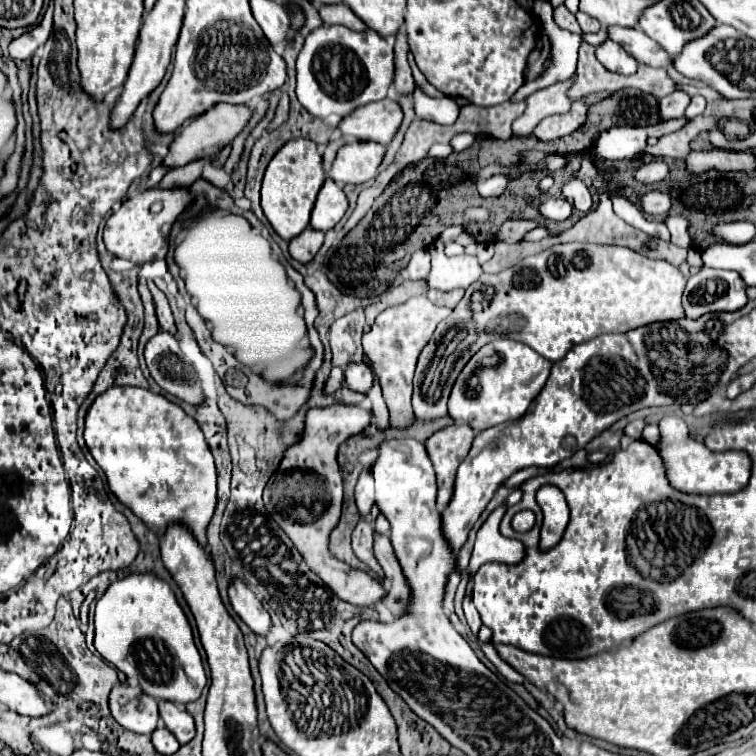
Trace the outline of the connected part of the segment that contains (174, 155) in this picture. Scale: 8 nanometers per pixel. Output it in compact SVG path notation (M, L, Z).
M217 103L217 107L211 107L209 111L205 111L205 115L189 121L189 125L177 133L175 141L169 147L169 155L165 157L163 163L169 167L181 167L193 159L217 155L225 145L229 145L245 129L251 117L253 117L253 107L247 103L241 103L241 105Z

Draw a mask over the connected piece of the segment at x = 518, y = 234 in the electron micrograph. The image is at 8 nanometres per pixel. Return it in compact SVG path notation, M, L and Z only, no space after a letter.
M507 221L507 223L503 223L503 227L497 233L497 241L517 243L525 235L525 231L529 231L533 227L537 227L535 221Z

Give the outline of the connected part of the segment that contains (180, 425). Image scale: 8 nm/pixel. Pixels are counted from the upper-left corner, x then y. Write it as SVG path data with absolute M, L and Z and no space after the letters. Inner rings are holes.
M113 387L93 401L85 419L85 443L89 453L103 469L111 493L157 537L163 537L171 525L181 523L195 535L201 547L211 553L207 543L207 525L211 523L217 507L217 475L205 437L197 421L189 417L177 403L169 401L167 397L139 395L139 387Z

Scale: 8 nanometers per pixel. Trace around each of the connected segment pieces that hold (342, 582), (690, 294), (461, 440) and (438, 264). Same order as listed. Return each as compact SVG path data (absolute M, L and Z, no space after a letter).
M331 405L325 409L311 409L307 413L305 433L301 441L285 451L277 473L269 479L269 485L263 493L265 509L293 539L307 565L329 585L329 589L335 591L335 595L339 595L347 603L363 607L381 601L385 597L385 587L377 579L369 577L365 571L351 569L343 561L335 559L327 549L327 537L341 517L343 487L341 471L335 459L337 449L345 439L363 433L369 423L371 411L357 405Z
M699 267L697 275L691 275L685 291L683 291L683 311L687 319L699 319L705 313L713 311L737 311L747 303L745 295L745 283L735 271L725 269L711 269L711 267Z
M449 425L445 429L439 429L435 435L431 435L425 441L427 455L435 467L437 473L437 507L443 511L449 505L449 499L453 497L453 485L455 485L455 473L459 463L465 459L465 455L471 449L473 443L473 429L469 425Z
M440 236L429 246L429 252L431 255L431 271L425 279L429 289L439 289L439 291L467 289L483 273L477 257L471 257L471 255L447 257Z

